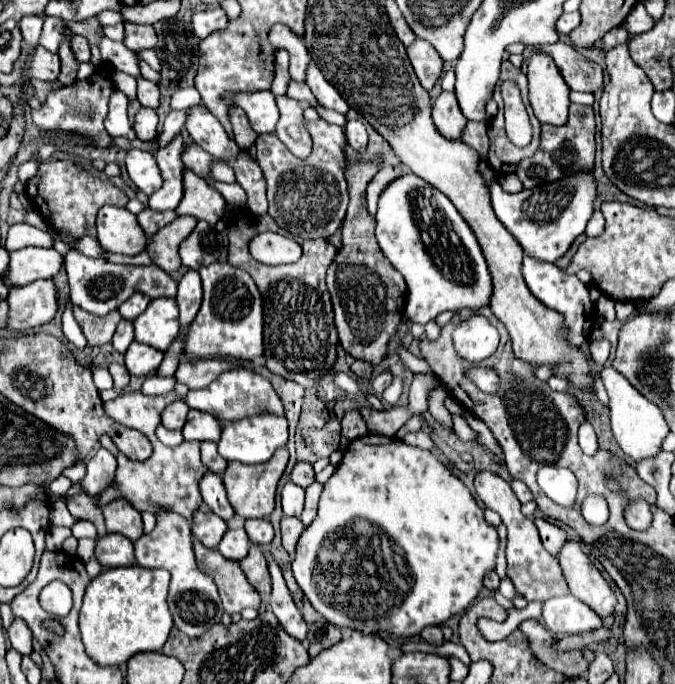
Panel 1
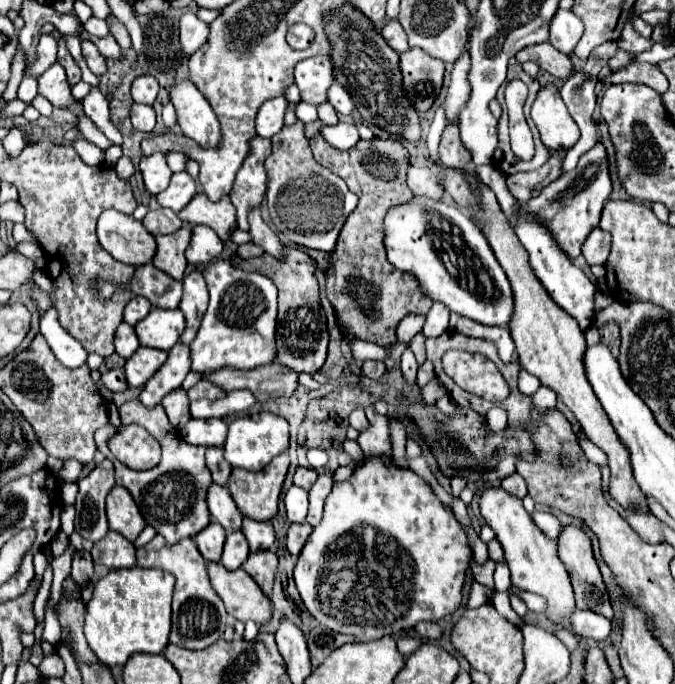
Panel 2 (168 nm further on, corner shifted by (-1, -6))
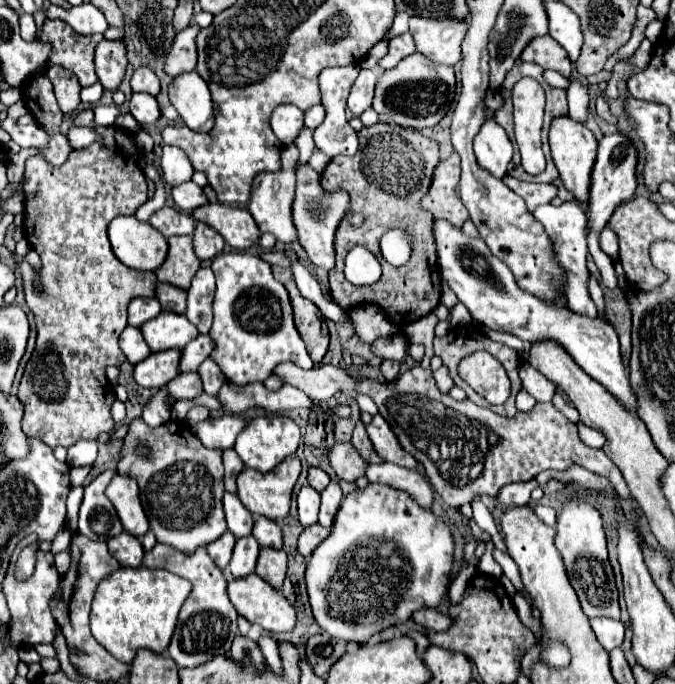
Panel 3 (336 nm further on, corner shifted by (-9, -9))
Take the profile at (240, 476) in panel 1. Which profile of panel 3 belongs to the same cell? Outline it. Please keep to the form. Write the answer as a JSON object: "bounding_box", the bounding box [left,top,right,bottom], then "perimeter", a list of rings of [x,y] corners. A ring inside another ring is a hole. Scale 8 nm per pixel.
{"bounding_box":[238,455,300,521],"perimeter":[[[296,455],[286,457],[276,469],[272,469],[268,473],[260,473],[256,469],[246,467],[238,475],[238,497],[250,509],[250,513],[280,521],[290,511],[290,499],[292,499],[292,491],[294,491],[294,485],[298,481],[298,475],[300,475],[300,459]]]}

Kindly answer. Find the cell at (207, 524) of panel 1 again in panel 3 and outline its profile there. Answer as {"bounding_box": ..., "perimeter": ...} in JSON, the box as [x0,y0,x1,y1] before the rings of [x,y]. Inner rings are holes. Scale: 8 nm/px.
{"bounding_box":[208,533,236,569],"perimeter":[[[224,533],[220,539],[216,539],[214,543],[208,545],[208,553],[210,557],[214,559],[214,563],[224,569],[228,563],[230,563],[230,557],[232,557],[232,547],[236,543],[236,537],[232,537],[232,533]]]}

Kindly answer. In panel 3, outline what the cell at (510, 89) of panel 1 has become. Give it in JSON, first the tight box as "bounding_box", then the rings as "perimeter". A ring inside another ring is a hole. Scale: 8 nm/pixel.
{"bounding_box":[512,77,546,175],"perimeter":[[[524,77],[512,89],[514,135],[522,155],[522,167],[530,175],[540,175],[546,167],[540,131],[544,119],[544,89],[536,79]]]}

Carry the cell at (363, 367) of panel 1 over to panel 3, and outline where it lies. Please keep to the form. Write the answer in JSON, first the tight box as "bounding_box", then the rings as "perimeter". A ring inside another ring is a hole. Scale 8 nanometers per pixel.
{"bounding_box":[380,361,400,381],"perimeter":[[[382,361],[382,365],[380,365],[380,371],[384,373],[386,381],[394,381],[394,379],[398,377],[400,363],[396,363],[396,361]]]}

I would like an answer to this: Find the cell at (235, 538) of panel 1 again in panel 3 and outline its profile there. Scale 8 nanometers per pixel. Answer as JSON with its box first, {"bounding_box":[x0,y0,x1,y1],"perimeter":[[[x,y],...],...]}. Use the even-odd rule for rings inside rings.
{"bounding_box":[228,535,260,579],"perimeter":[[[252,535],[238,539],[236,545],[234,545],[230,567],[228,567],[230,575],[234,579],[250,575],[254,571],[254,567],[256,567],[258,553],[260,553],[260,545],[258,545],[258,541]]]}

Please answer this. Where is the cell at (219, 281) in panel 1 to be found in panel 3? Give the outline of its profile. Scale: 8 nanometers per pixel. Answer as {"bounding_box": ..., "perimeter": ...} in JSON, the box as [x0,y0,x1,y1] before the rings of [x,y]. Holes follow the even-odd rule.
{"bounding_box":[210,251,314,385],"perimeter":[[[230,251],[220,253],[212,261],[212,271],[218,289],[212,303],[214,323],[210,337],[214,341],[214,351],[210,357],[220,365],[230,383],[248,385],[266,381],[274,367],[284,361],[292,361],[302,369],[314,367],[296,331],[288,291],[272,277],[270,263],[262,261],[258,255],[248,255],[248,251]]]}

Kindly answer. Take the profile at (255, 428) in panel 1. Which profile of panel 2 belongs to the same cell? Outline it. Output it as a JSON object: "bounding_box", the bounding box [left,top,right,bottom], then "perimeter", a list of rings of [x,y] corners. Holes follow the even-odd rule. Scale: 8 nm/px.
{"bounding_box":[224,412,288,470],"perimeter":[[[256,412],[244,418],[236,418],[228,426],[228,438],[224,442],[224,458],[234,468],[262,470],[272,458],[288,450],[288,422],[272,412]]]}

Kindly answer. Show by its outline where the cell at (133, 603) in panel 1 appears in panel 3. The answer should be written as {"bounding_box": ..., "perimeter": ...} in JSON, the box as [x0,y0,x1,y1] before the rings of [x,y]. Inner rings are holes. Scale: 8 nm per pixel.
{"bounding_box":[90,531,192,663],"perimeter":[[[126,531],[112,537],[108,541],[108,549],[112,557],[116,557],[124,567],[104,577],[104,581],[100,581],[100,585],[96,587],[92,609],[90,609],[92,635],[100,645],[104,645],[116,659],[124,663],[132,663],[138,649],[164,653],[174,633],[178,611],[192,591],[190,581],[166,569],[140,567],[144,555],[142,543],[140,539],[136,539]]]}

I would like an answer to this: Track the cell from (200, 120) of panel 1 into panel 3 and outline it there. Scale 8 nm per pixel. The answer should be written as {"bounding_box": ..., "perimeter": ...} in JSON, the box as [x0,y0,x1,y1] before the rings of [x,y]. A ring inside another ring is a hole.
{"bounding_box":[170,71,214,131],"perimeter":[[[196,71],[180,73],[172,79],[170,89],[170,103],[180,113],[182,121],[194,131],[210,131],[214,123],[214,103],[210,99],[208,85]]]}

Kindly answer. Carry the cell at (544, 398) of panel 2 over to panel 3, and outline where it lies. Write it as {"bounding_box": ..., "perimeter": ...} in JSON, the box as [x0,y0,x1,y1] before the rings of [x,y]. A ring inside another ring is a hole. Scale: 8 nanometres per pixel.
{"bounding_box":[274,313,630,507],"perimeter":[[[428,313],[420,321],[404,327],[410,333],[412,343],[426,347],[424,359],[402,373],[392,383],[380,383],[376,379],[356,379],[336,365],[314,365],[312,369],[300,369],[292,363],[280,363],[274,373],[286,383],[302,389],[312,401],[326,401],[342,391],[356,391],[370,395],[378,405],[380,415],[396,433],[404,451],[408,451],[422,467],[430,485],[440,493],[442,501],[450,507],[472,503],[476,495],[496,495],[506,483],[530,481],[540,471],[556,469],[564,471],[572,463],[586,467],[588,471],[606,477],[618,495],[630,497],[620,469],[606,457],[602,449],[592,449],[578,437],[578,427],[566,419],[552,403],[536,403],[528,413],[516,413],[514,417],[502,417],[490,409],[474,405],[470,399],[454,401],[450,395],[436,387],[430,359],[434,356],[434,327],[438,317]]]}

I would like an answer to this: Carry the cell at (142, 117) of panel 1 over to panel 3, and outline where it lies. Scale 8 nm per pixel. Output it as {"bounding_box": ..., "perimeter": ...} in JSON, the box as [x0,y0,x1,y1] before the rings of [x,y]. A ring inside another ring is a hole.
{"bounding_box":[130,93,160,125],"perimeter":[[[132,93],[130,97],[130,113],[140,125],[150,125],[160,117],[160,109],[156,97],[148,93]]]}

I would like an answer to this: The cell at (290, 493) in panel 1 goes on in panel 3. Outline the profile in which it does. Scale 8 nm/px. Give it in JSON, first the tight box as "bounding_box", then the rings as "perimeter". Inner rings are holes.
{"bounding_box":[298,485,320,527],"perimeter":[[[304,485],[298,493],[298,515],[304,527],[318,523],[318,507],[320,507],[320,493],[310,485]]]}

